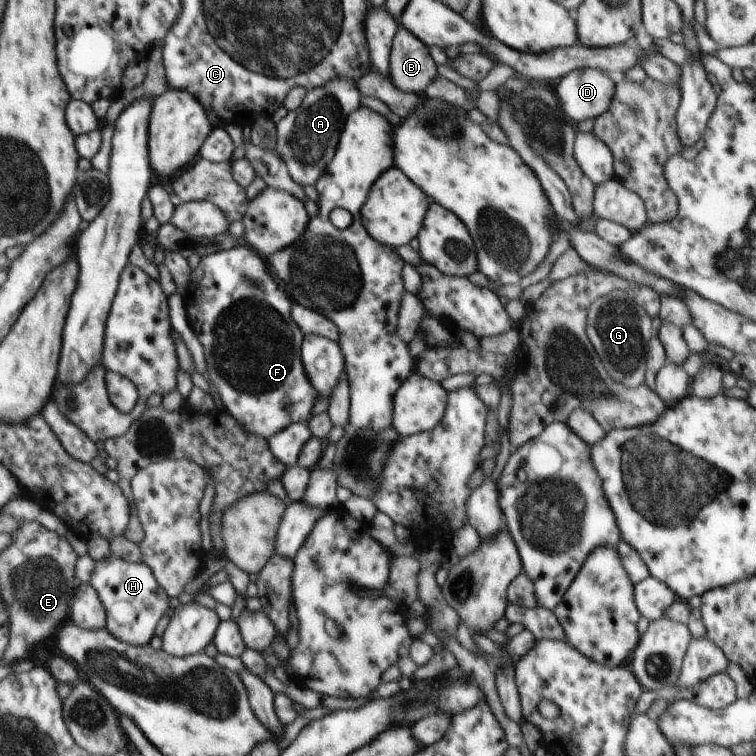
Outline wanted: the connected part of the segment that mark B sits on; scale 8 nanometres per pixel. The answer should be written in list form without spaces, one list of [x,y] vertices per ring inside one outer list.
[[[399,26],[393,40],[389,77],[402,92],[424,94],[438,75],[429,47],[404,27]]]

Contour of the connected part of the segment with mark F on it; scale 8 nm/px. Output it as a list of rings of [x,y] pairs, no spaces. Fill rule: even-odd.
[[[236,245],[231,249],[215,251],[212,254],[203,256],[196,268],[191,269],[189,274],[189,284],[184,292],[182,292],[189,325],[198,336],[198,340],[202,343],[206,364],[206,377],[216,386],[220,400],[222,400],[225,410],[231,414],[233,423],[240,426],[246,433],[252,433],[256,436],[269,439],[277,432],[284,430],[287,426],[294,423],[308,423],[312,418],[312,407],[319,394],[310,382],[309,376],[306,374],[304,363],[301,359],[301,342],[303,341],[304,332],[295,323],[295,320],[290,316],[293,304],[286,294],[285,290],[281,289],[278,280],[274,274],[270,274],[268,264],[254,249],[248,246]]]

